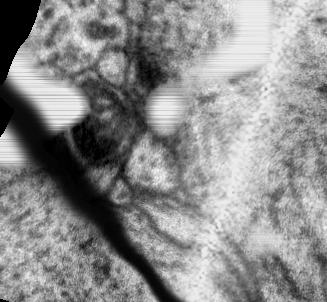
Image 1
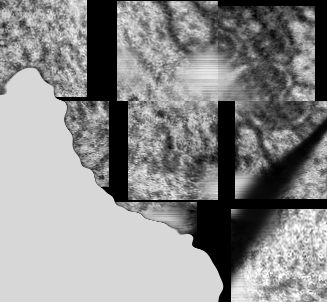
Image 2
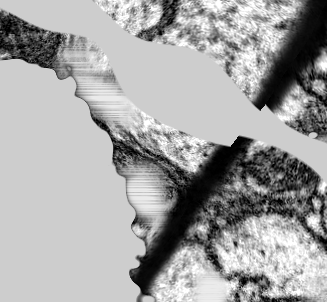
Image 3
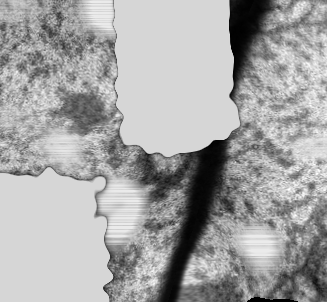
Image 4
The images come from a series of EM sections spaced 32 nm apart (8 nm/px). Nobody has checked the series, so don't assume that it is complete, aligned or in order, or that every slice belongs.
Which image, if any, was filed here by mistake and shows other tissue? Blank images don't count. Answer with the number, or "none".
3

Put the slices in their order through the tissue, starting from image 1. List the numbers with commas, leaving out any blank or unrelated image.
1, 4, 2

